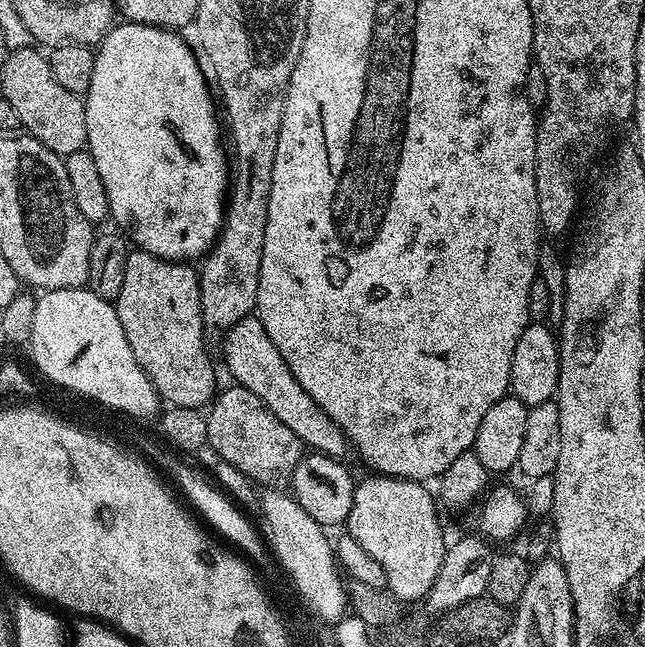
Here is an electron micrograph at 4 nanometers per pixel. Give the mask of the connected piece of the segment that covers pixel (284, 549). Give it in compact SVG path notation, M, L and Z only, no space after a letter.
M264 490L260 496L258 528L274 553L274 560L284 567L300 596L317 612L324 622L336 622L349 607L346 580L336 560L333 541L324 525L314 522L295 498L284 490Z

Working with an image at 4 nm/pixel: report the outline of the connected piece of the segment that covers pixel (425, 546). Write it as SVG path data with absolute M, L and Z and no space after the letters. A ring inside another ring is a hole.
M369 475L369 480L360 480L354 490L354 502L346 521L347 535L354 538L386 570L387 590L400 602L405 600L423 601L438 578L442 566L446 539L440 529L440 516L436 513L437 501L427 492L425 485L418 480L399 480L396 476Z

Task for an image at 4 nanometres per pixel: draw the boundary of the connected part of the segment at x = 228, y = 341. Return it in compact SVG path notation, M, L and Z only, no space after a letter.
M255 315L239 320L235 326L227 329L224 340L224 364L239 387L250 390L250 394L258 394L262 402L294 434L300 439L305 449L323 452L326 456L344 458L350 452L348 439L344 432L324 411L298 386L298 378L290 374L290 366L286 366L286 358L278 354L278 346L270 342L270 334L266 334L266 326L256 319Z

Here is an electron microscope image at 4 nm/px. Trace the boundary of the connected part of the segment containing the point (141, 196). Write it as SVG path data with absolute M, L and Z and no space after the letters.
M120 22L109 28L107 36L100 41L95 49L94 78L90 78L90 90L88 95L83 97L83 101L84 109L86 110L86 138L88 139L86 150L98 165L98 174L102 177L102 182L106 186L106 199L110 201L108 215L113 221L116 219L117 226L115 225L115 227L117 229L128 228L129 233L127 232L127 235L130 237L131 243L139 251L149 252L163 260L192 262L195 261L195 256L197 258L203 257L211 249L216 242L216 237L220 235L221 228L224 226L226 193L230 188L230 160L229 157L228 160L224 157L226 144L220 141L222 124L221 121L220 124L216 121L218 104L214 99L214 92L210 84L210 89L208 89L208 84L204 81L205 69L202 67L193 45L191 43L188 45L180 36L183 35L167 28L155 28L149 24Z

